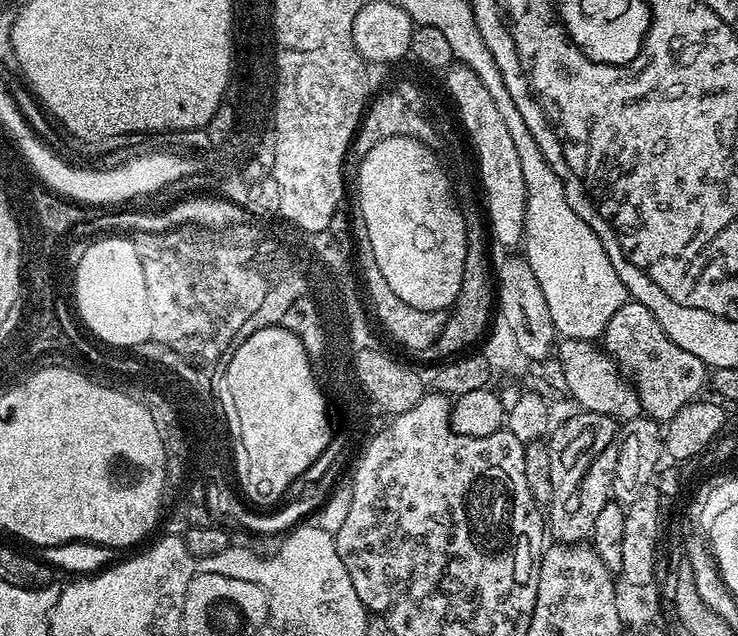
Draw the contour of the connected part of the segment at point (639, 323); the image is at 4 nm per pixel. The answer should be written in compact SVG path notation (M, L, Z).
M629 299L618 314L610 318L602 337L602 347L635 388L641 409L653 420L667 422L671 416L678 414L678 410L682 410L682 406L697 399L710 380L709 365L704 364L698 354L682 350L682 346L678 346L678 342L671 340L666 330L662 330L658 318L634 299Z

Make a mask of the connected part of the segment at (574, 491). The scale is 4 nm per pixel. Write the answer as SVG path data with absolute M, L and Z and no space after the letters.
M576 410L560 425L551 429L547 437L550 452L550 500L546 505L546 532L558 544L583 544L594 530L594 522L602 506L610 502L612 483L614 482L614 466L618 466L618 421L613 416L603 416L583 410Z

